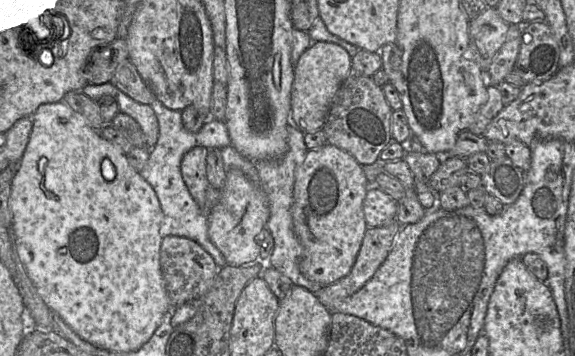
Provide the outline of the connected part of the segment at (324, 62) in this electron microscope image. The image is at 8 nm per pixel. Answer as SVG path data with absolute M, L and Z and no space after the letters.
M327 41L312 42L300 56L295 66L291 118L303 133L322 129L334 97L352 68L351 59L352 57L345 48Z

